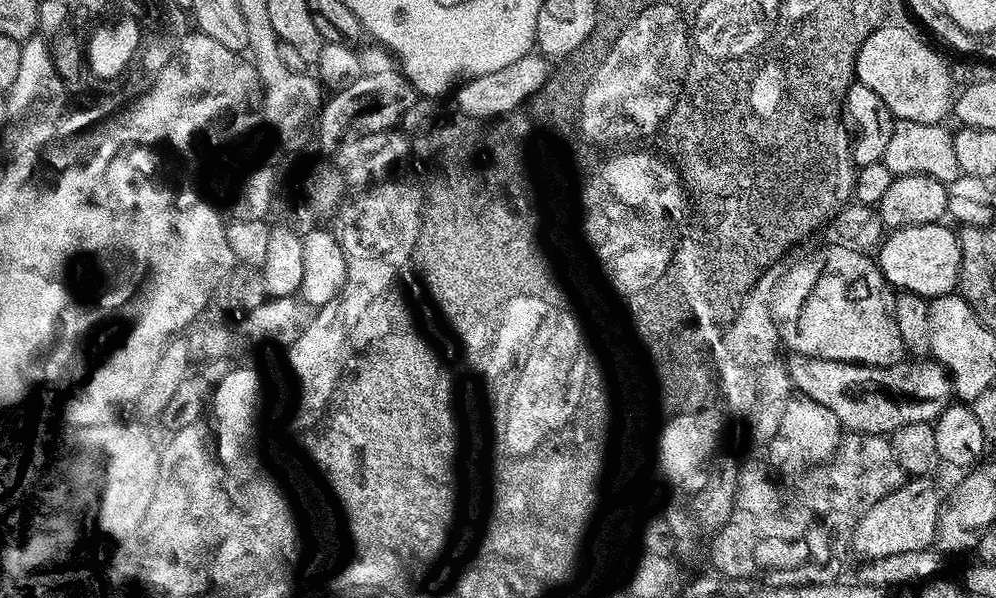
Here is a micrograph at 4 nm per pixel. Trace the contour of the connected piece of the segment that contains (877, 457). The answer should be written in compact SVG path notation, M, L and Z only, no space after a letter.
M849 433L824 465L828 469L828 488L844 488L844 496L836 496L836 504L860 504L860 512L864 514L875 502L880 502L906 482L906 473L887 437Z

